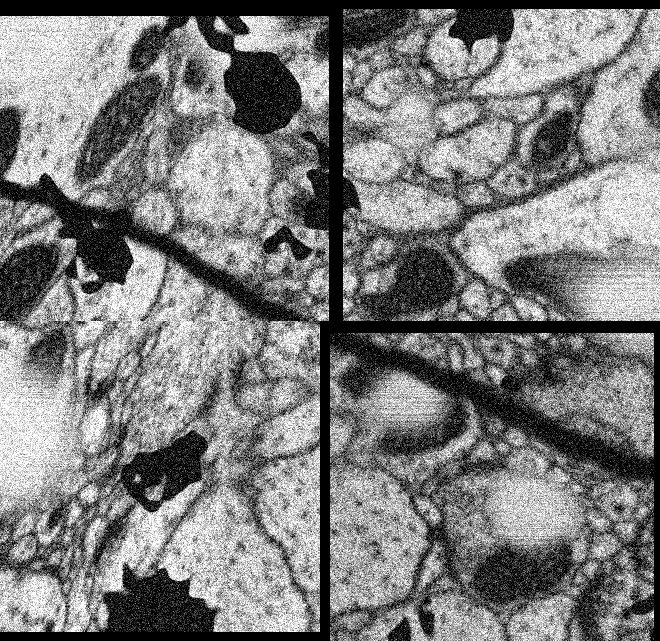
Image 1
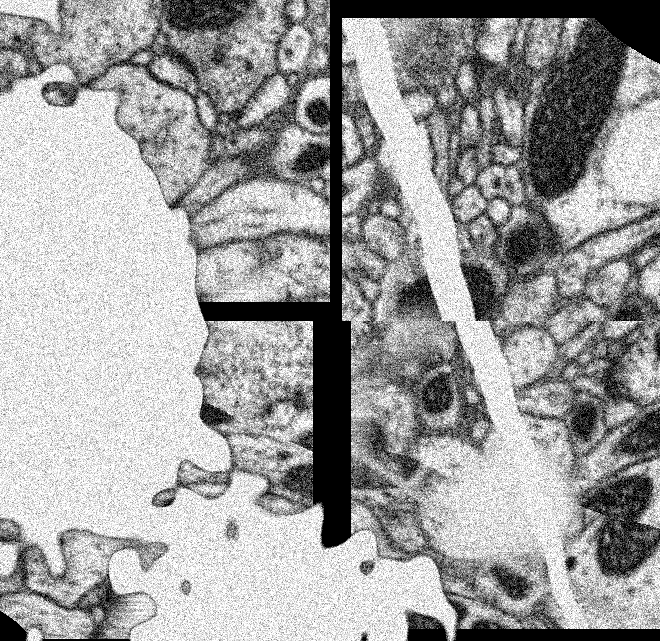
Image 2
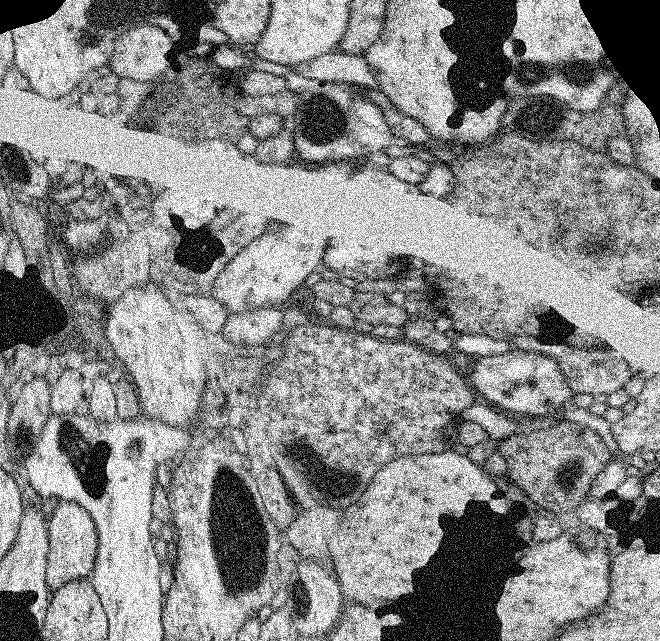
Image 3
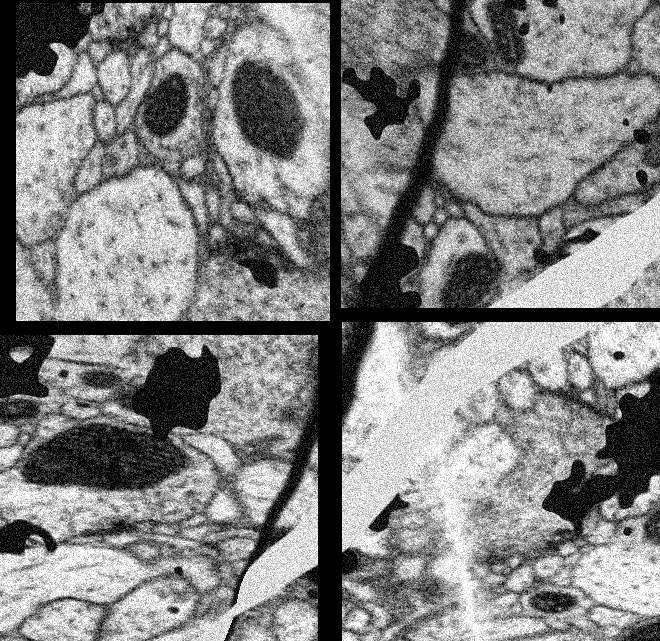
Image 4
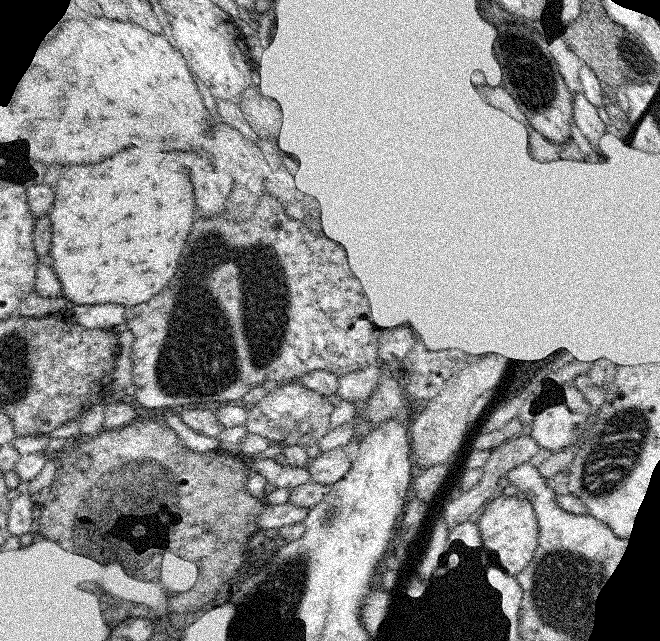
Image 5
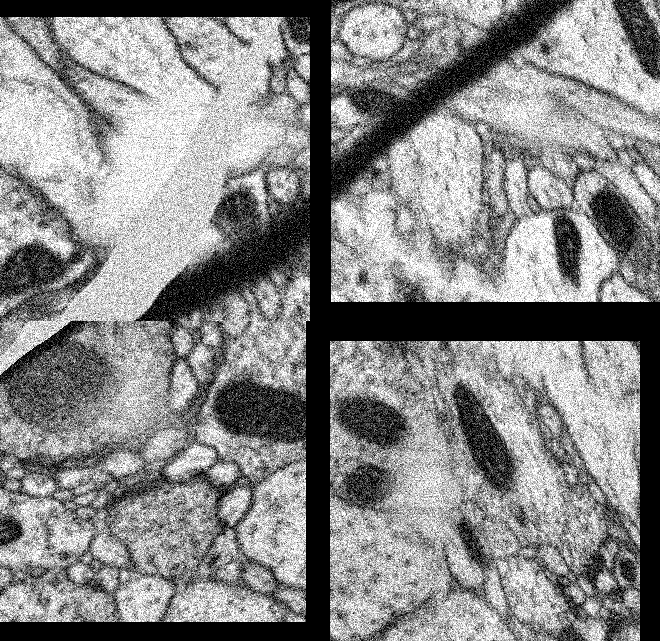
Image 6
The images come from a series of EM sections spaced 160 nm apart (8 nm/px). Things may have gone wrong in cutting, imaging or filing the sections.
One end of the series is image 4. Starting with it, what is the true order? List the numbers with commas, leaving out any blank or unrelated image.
4, 3, 6, 5, 1, 2

